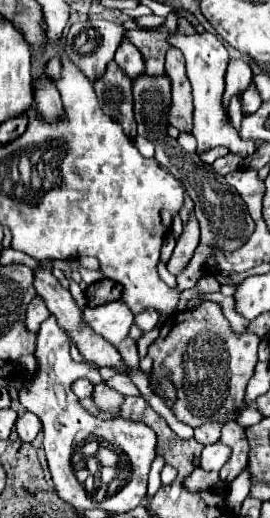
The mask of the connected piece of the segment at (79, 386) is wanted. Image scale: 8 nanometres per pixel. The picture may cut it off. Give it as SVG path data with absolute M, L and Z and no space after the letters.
M77 379L77 381L73 383L73 393L75 393L79 399L83 399L83 397L91 397L93 387L95 387L95 385L93 385L89 379Z

